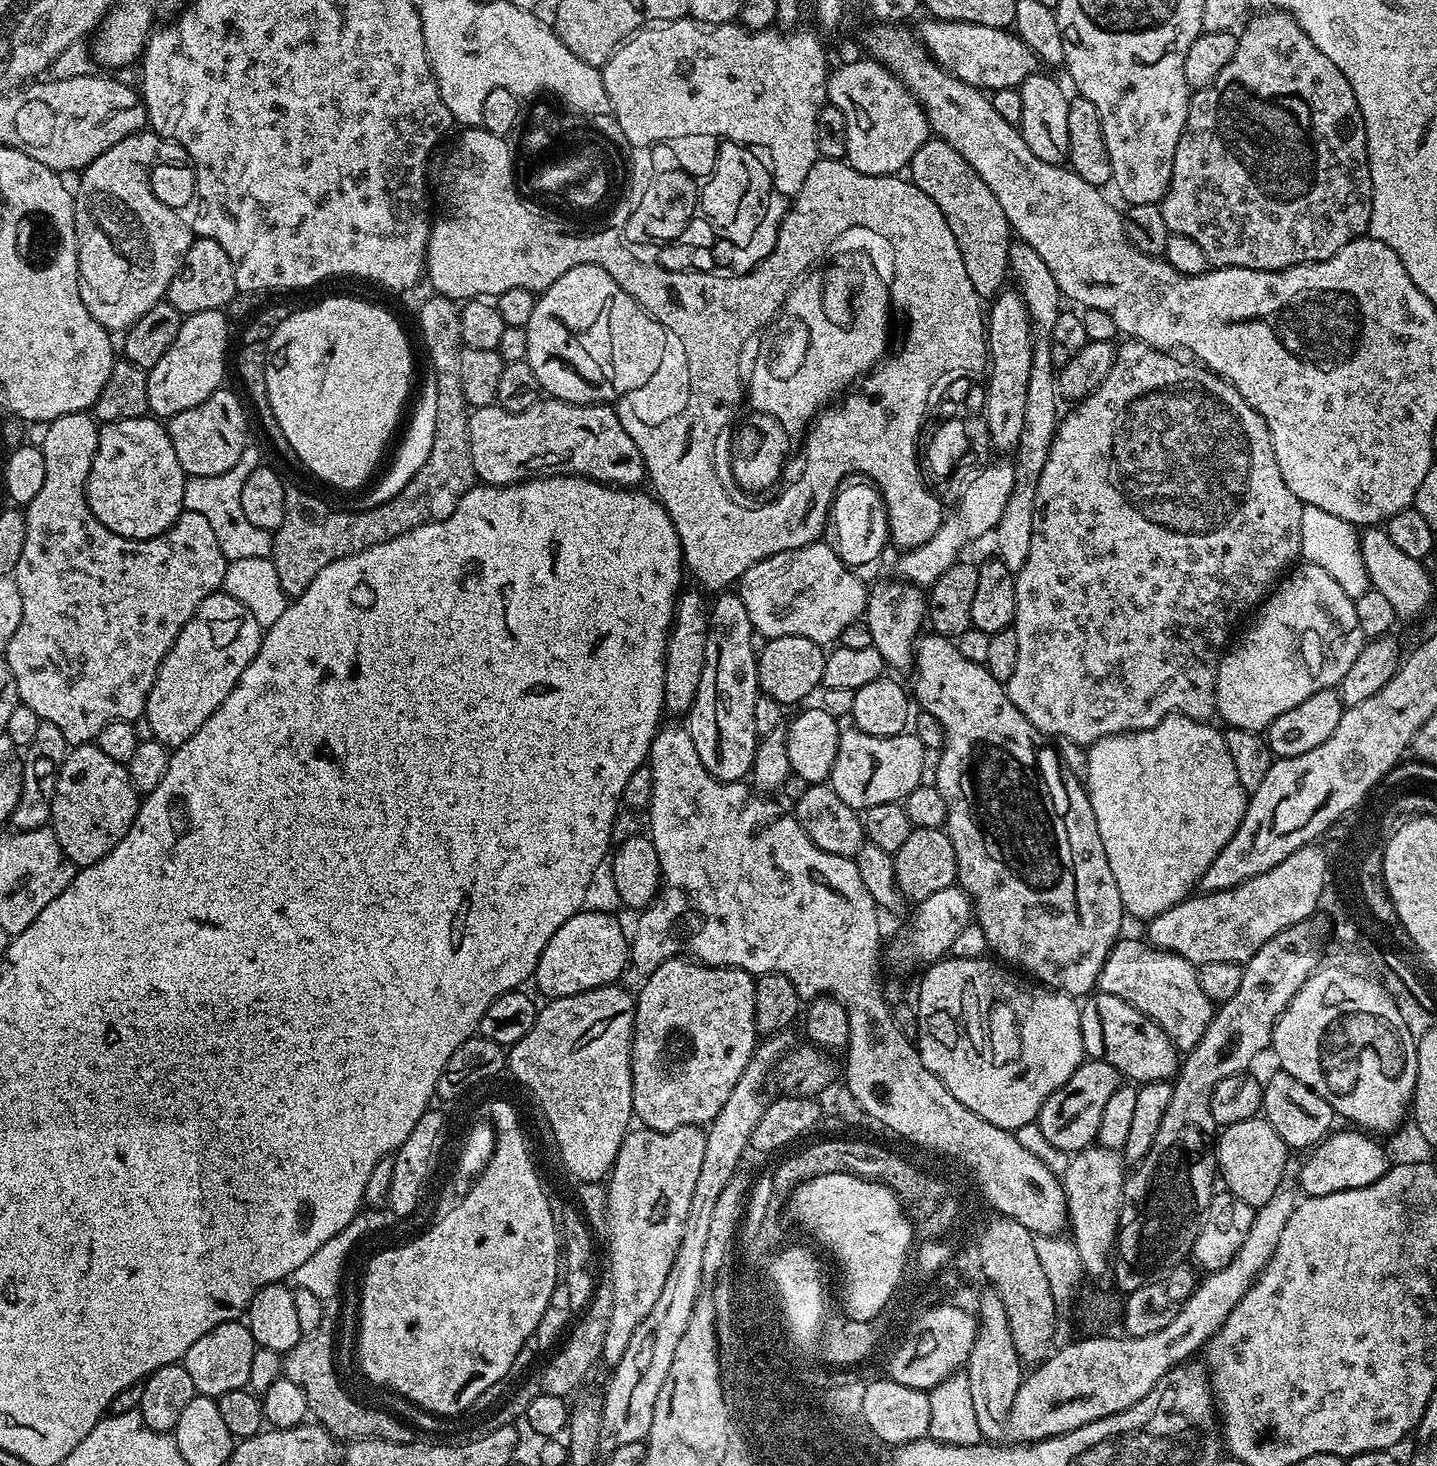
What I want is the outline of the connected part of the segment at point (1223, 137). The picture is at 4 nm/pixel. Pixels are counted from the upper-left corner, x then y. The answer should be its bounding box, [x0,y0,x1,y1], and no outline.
[1159,11,1372,272]

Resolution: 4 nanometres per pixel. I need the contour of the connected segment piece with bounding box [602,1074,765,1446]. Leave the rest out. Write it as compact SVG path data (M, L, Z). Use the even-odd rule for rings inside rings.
M746 1074L739 1080L720 1113L707 1125L706 1158L702 1158L702 1171L698 1174L698 1182L694 1182L694 1198L690 1198L690 1214L686 1218L686 1230L679 1243L678 1254L674 1254L674 1266L670 1266L670 1274L666 1274L666 1284L662 1286L662 1294L658 1294L658 1302L654 1302L650 1314L646 1314L634 1330L624 1357L614 1366L608 1389L602 1392L604 1440L610 1442L609 1445L644 1440L650 1430L658 1390L662 1390L662 1382L666 1382L670 1362L674 1362L674 1350L678 1350L678 1338L682 1338L682 1330L686 1330L696 1297L701 1295L700 1284L705 1283L702 1250L706 1250L710 1217L714 1214L718 1194L722 1194L726 1182L737 1175L739 1168L736 1167L744 1151L747 1153L750 1148L752 1128L758 1126L758 1118L762 1118L764 1113L765 1101L760 1100L759 1094L752 1089L759 1086L760 1080L752 1075Z

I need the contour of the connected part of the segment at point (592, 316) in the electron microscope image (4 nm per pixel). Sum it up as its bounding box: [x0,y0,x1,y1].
[526,264,666,404]

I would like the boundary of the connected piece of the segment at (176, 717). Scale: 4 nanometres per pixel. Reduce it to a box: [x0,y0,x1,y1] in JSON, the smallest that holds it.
[144,591,262,750]

